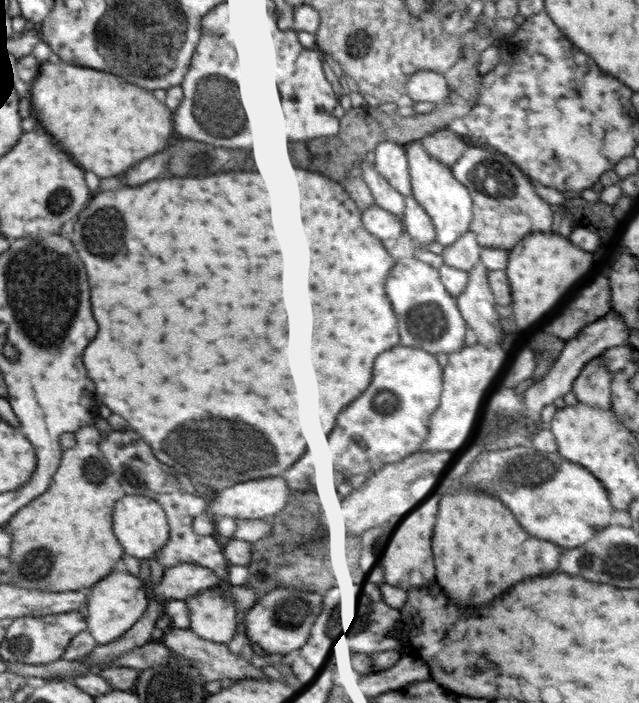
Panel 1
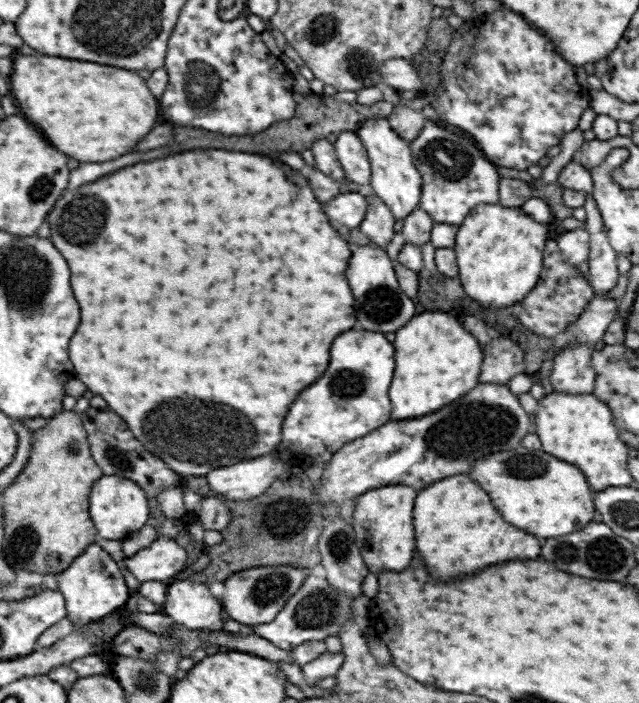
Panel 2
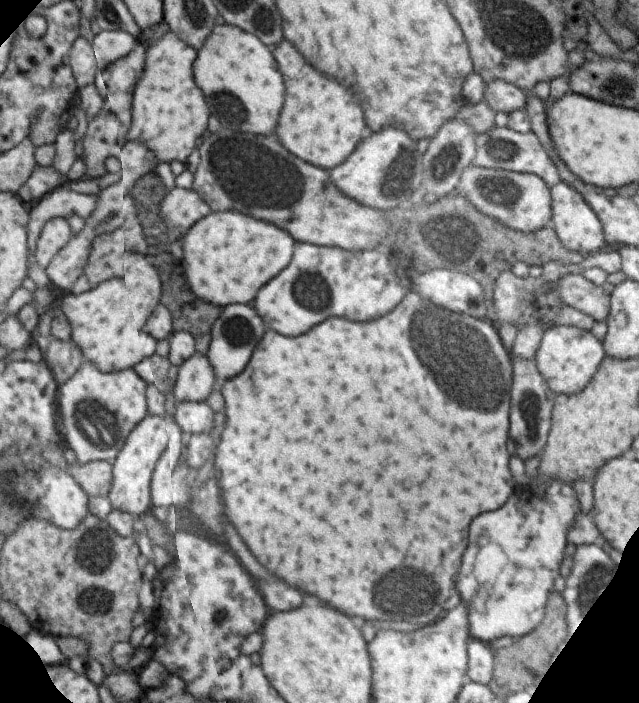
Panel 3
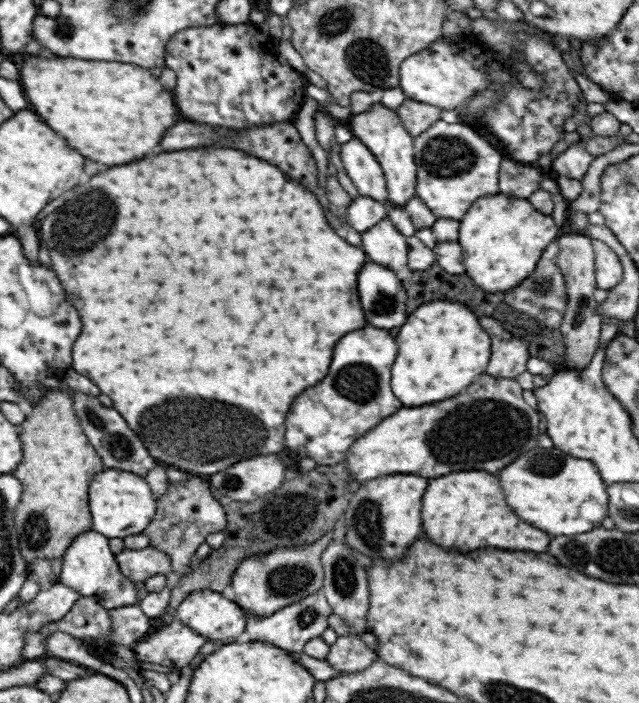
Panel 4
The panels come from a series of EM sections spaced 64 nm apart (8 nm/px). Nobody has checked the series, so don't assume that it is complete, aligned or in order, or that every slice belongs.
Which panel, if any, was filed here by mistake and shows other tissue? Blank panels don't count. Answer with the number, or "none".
none

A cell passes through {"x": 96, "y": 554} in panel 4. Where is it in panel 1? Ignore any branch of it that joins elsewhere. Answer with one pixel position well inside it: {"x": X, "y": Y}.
{"x": 114, "y": 604}

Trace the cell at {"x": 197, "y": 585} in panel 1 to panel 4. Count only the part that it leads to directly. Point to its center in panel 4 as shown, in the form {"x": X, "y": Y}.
{"x": 137, "y": 565}

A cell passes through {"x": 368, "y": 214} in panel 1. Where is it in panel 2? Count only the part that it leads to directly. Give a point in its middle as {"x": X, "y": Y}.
{"x": 347, "y": 209}

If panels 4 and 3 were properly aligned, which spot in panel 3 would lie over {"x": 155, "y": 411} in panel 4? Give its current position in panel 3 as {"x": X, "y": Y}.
{"x": 479, "y": 404}

